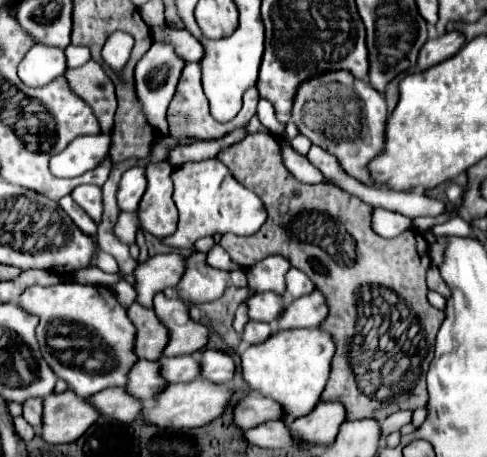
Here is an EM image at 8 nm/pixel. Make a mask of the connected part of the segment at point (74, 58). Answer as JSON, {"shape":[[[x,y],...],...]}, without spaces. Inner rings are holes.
{"shape":[[[70,44],[66,50],[66,58],[68,58],[68,68],[76,68],[76,66],[82,66],[90,60],[90,50],[84,46],[74,46]]]}

